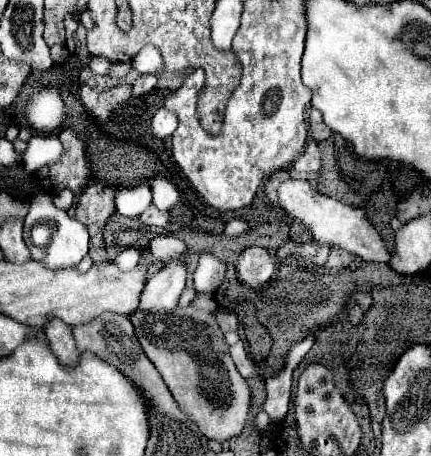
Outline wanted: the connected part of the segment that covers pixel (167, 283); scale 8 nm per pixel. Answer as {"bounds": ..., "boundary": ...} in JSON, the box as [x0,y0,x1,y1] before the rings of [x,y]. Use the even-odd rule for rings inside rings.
{"bounds":[136,262,188,312],"boundary":[[[172,262],[160,268],[158,272],[154,272],[140,294],[140,306],[136,310],[138,312],[146,312],[154,308],[174,310],[186,286],[186,274],[188,274],[188,266],[182,262]]]}

